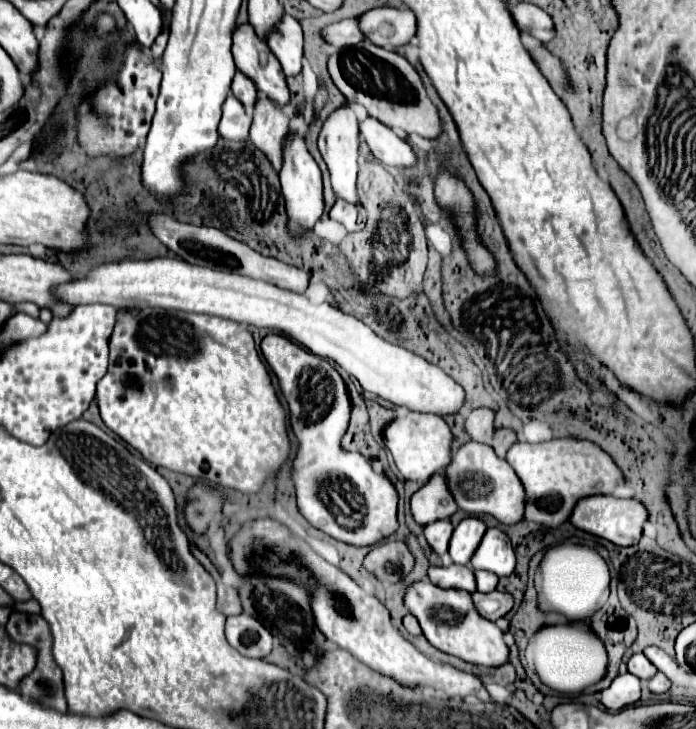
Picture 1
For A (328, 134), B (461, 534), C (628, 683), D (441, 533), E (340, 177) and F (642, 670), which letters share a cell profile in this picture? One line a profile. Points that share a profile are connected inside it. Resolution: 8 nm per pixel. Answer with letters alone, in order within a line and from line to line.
A E
B
C
D
F

